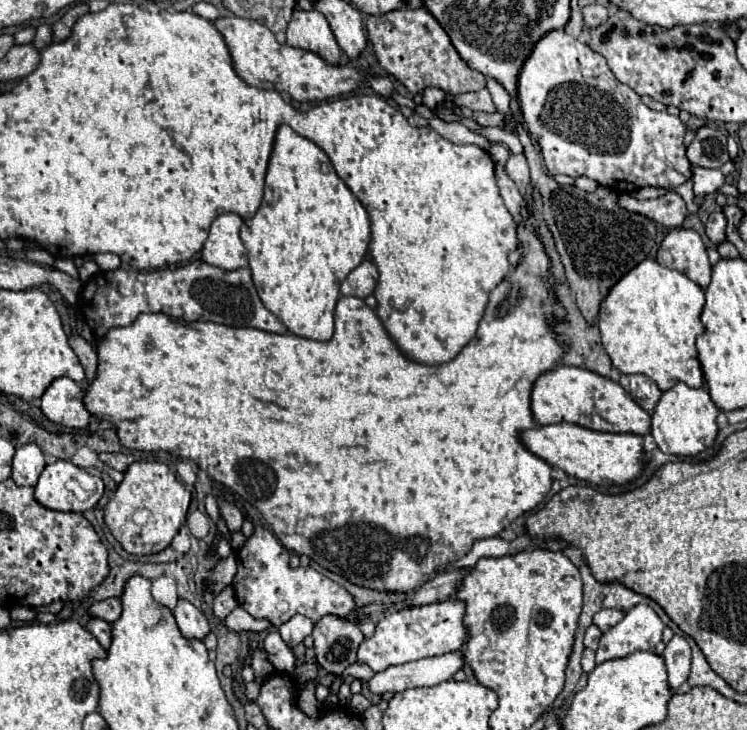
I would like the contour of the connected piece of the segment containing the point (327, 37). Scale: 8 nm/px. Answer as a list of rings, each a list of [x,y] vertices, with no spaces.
[[[296,10],[286,30],[286,44],[322,56],[330,64],[338,64],[342,50],[318,10]]]

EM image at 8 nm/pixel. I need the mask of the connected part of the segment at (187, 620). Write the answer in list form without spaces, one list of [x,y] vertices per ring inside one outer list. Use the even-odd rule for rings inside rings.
[[[178,600],[176,608],[174,608],[174,618],[176,624],[182,632],[182,636],[186,636],[188,640],[202,640],[210,634],[210,626],[206,622],[206,618],[186,600]]]

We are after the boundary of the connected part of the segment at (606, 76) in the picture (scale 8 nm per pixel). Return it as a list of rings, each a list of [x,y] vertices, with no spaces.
[[[564,30],[548,32],[526,58],[518,74],[518,102],[552,176],[588,176],[614,192],[646,186],[674,190],[692,178],[684,146],[686,124],[668,112],[634,106],[626,86],[614,78],[604,58],[590,54],[588,46]]]

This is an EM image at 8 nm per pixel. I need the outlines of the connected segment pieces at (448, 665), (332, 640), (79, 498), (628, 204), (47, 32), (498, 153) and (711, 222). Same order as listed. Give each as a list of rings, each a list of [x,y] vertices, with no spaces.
[[[450,652],[434,658],[424,658],[400,666],[390,666],[368,680],[368,690],[372,694],[384,692],[404,692],[408,688],[434,686],[450,680],[456,670],[464,666],[462,652]]]
[[[330,614],[314,624],[312,638],[318,664],[330,674],[342,674],[356,662],[356,652],[364,634],[356,624]]]
[[[56,460],[44,468],[34,490],[36,490],[36,500],[50,510],[84,512],[84,510],[90,510],[98,504],[98,500],[104,494],[104,482],[100,476],[90,474],[68,460]]]
[[[668,192],[668,194],[654,198],[654,200],[638,200],[630,194],[622,194],[618,198],[618,204],[622,208],[642,214],[642,216],[646,216],[666,228],[682,226],[684,218],[686,218],[686,204],[684,204],[682,196],[676,192]]]
[[[40,26],[38,30],[36,30],[36,36],[34,36],[34,40],[32,40],[32,46],[34,48],[44,48],[46,44],[50,44],[52,42],[52,30],[50,30],[50,26]]]
[[[492,144],[490,156],[492,156],[492,160],[494,160],[496,164],[502,164],[502,166],[504,166],[506,160],[508,160],[508,156],[510,156],[510,150],[508,150],[506,144]]]
[[[722,212],[710,214],[710,218],[708,218],[708,222],[706,222],[706,236],[708,236],[714,244],[718,244],[718,242],[726,240],[724,230],[726,230],[726,218],[724,218],[724,214],[722,214]]]

